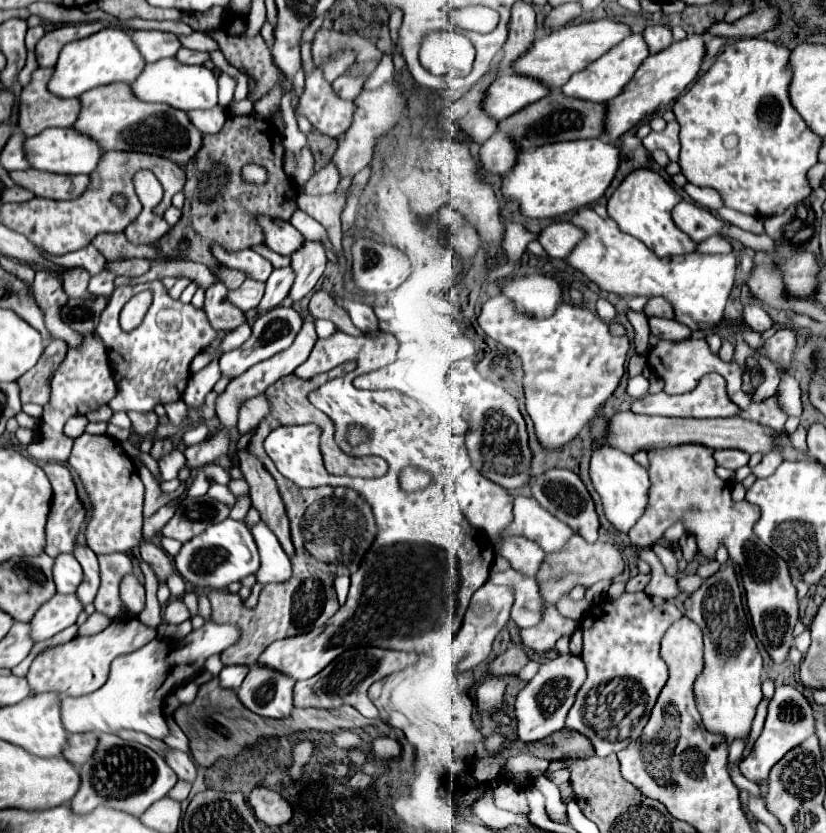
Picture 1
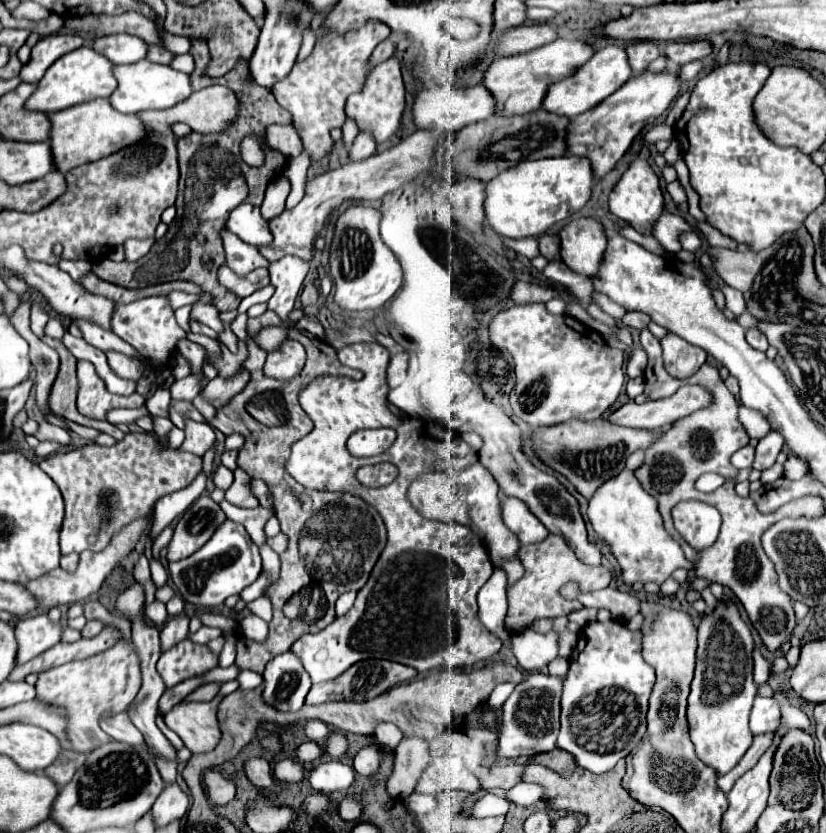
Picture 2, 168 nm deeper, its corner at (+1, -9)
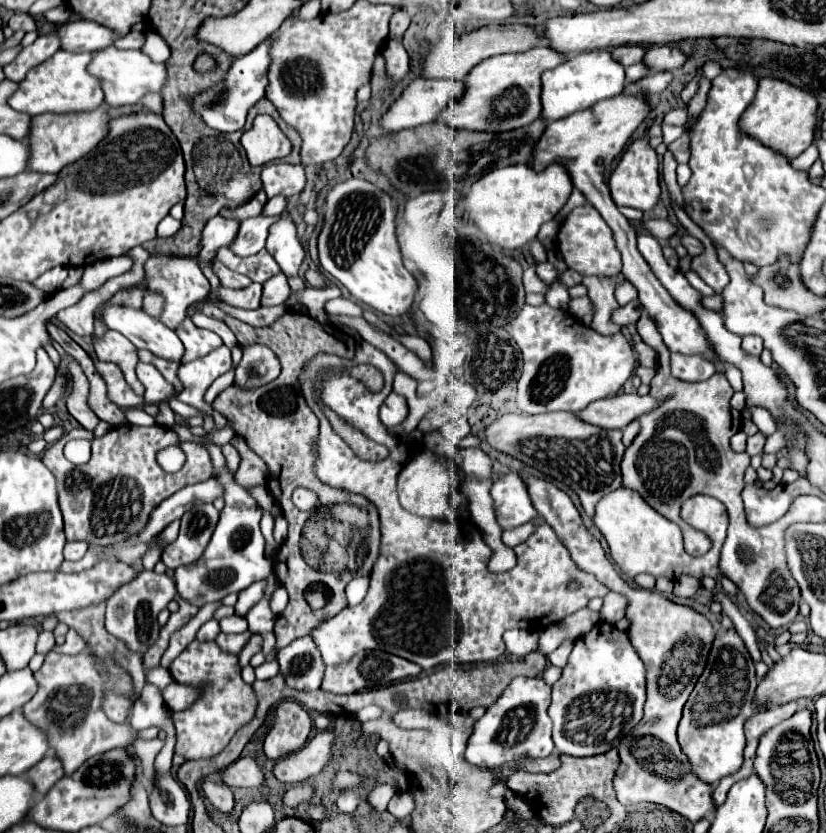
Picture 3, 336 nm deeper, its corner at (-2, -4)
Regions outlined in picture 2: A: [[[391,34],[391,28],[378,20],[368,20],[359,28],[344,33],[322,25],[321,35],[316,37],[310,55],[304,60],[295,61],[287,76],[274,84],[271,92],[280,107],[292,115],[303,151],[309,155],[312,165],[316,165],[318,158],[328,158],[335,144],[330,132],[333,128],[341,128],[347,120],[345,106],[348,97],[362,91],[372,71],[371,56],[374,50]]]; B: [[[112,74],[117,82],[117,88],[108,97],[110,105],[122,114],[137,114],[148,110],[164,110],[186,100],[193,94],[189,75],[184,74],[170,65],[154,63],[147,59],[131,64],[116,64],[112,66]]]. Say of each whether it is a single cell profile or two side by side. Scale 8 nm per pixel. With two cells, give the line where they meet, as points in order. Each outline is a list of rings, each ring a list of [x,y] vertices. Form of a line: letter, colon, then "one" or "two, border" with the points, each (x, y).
A: one
B: one

